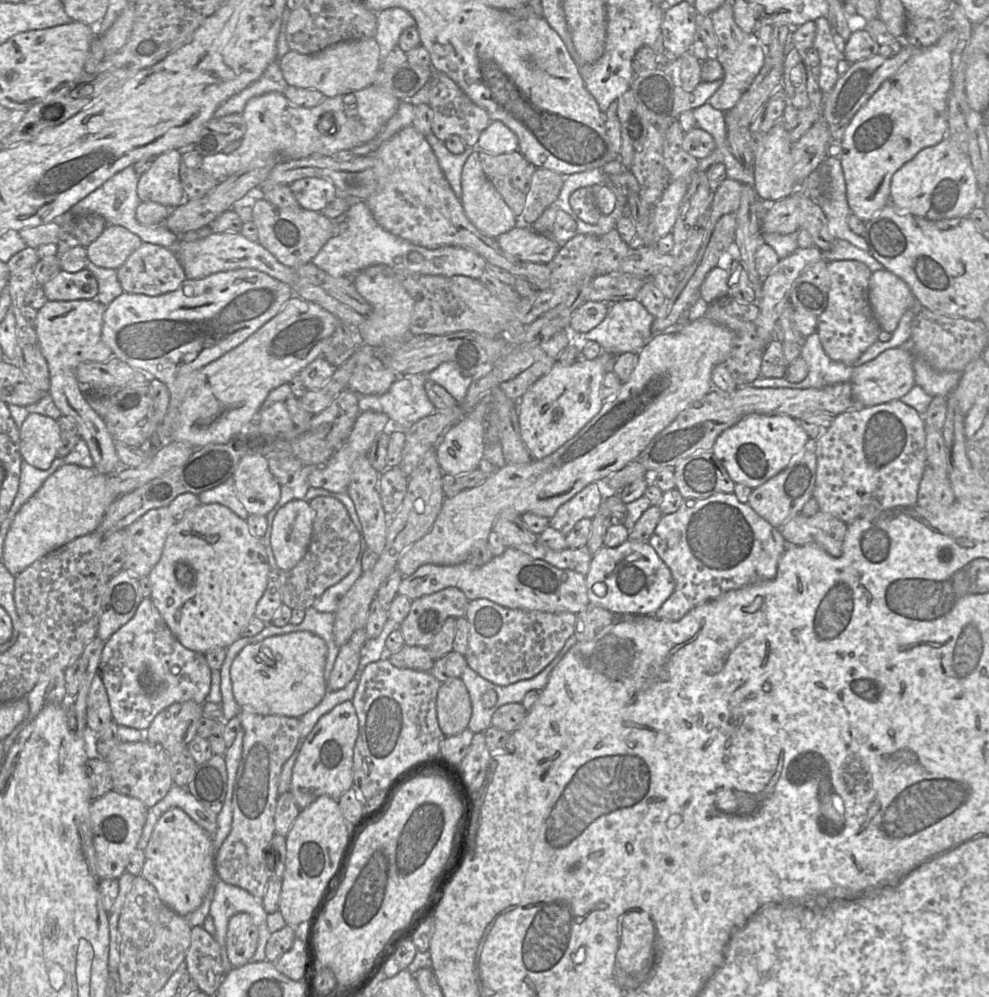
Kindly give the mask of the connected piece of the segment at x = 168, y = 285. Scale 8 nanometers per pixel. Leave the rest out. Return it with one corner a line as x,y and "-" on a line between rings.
142,243
117,269
117,278
124,292
158,296
178,289
186,274
174,249

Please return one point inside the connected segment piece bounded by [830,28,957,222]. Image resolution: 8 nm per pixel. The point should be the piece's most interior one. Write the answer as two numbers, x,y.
909,112

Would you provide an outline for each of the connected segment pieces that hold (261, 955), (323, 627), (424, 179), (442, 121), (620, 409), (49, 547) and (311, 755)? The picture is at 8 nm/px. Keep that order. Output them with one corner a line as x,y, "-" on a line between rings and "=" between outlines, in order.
218,880
215,885
209,915
215,924
215,940
220,948
221,961
225,974
234,968
228,960
226,952
228,922
231,916
239,912
248,913
258,930
257,948
250,961
266,961
265,950
271,932
267,926
268,914
265,912
260,900
240,887
=
314,607
305,609
305,617
300,624
291,622
285,626
266,624
265,628
255,636
249,637
251,644
260,642
267,637
288,634
296,631
309,631
324,640
327,646
327,656
324,669
324,680
328,682
339,652
333,634
335,622
334,612
319,612
=
413,126
402,128
371,155
378,185
365,202
382,228
428,249
448,246
473,250
488,263
524,279
531,286
540,290
550,287
550,270
546,264
524,262
505,253
496,239
486,236
473,225
465,214
461,200
445,178
427,139
=
435,72
430,80
429,106
433,111
432,133
443,142
457,135
466,147
477,147
481,133
492,122
486,110
473,103
452,79
441,72
=
706,315
688,322
677,332
654,334
653,338
648,342
648,344
638,353
638,363
636,367
632,371
629,378
625,382
623,382
616,395
612,395
611,397
606,398
601,410
573,438
568,440
555,452
541,460
533,460
532,462
527,464
506,464
503,468
500,468
496,470
492,475
489,475
488,478
480,485
471,489
463,490
451,498
445,498
441,510
431,529
425,536
413,543
403,552
397,562
396,569
398,569
405,577
414,573
420,566
424,564
457,565
464,563
468,560
470,551
476,542
480,540
487,541
487,538
492,531
494,519
500,512
504,510
513,510
519,515
530,512
550,519
552,516
554,516
561,505
569,501
587,485
607,478
611,474
624,468
631,461
638,459
644,449
658,433
660,433
669,424
671,424
682,411
686,410
694,403
703,399
711,391
712,371
716,367
716,365
726,362
727,357
732,349
733,339
734,333
730,329
713,322
=
60,466
21,506
6,534
2,563
18,575
37,559
77,537
96,531
108,507
119,497
109,487
109,476
95,467
=
345,701
323,715
305,739
292,771
290,792
300,809
304,809
320,796
329,796
338,801
348,790
354,787
353,755
359,735
359,720
352,701

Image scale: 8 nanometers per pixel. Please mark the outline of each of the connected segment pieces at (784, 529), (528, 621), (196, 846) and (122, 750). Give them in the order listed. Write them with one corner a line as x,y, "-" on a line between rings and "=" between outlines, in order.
822,511
812,516
798,514
779,528
788,545
815,545
834,557
842,554
847,524
=
477,599
477,600
469,601
466,607
466,612
464,617
466,618
469,624
468,647
467,647
467,652
465,654
467,665
484,679
499,686
506,686
520,680
532,678
537,674
539,674
542,670
544,670
549,665
549,663
551,663
556,658
556,656
564,647
566,641
571,636
574,635
575,623
576,623
576,615
570,612
550,613
550,612
510,609
507,607
503,607
499,604
496,604
487,599
=
171,808
159,818
143,852
145,861
140,875
155,887
160,899
167,906
180,916
185,916
202,904
215,874
212,836
194,822
182,809
=
145,740
120,741
106,757
106,761
112,770
113,790
139,799
147,808
163,799
174,785
170,755
161,747
155,747

